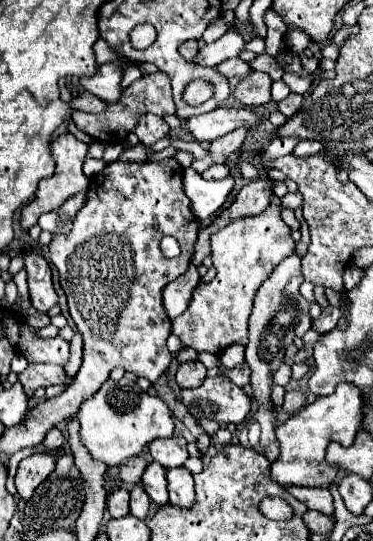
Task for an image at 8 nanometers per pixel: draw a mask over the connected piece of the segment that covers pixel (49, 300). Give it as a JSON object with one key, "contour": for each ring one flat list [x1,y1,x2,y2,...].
{"contour":[[26,253,24,267,28,271,28,291,30,301,38,311,48,311,58,303,58,295,52,285,52,269,40,253]]}

